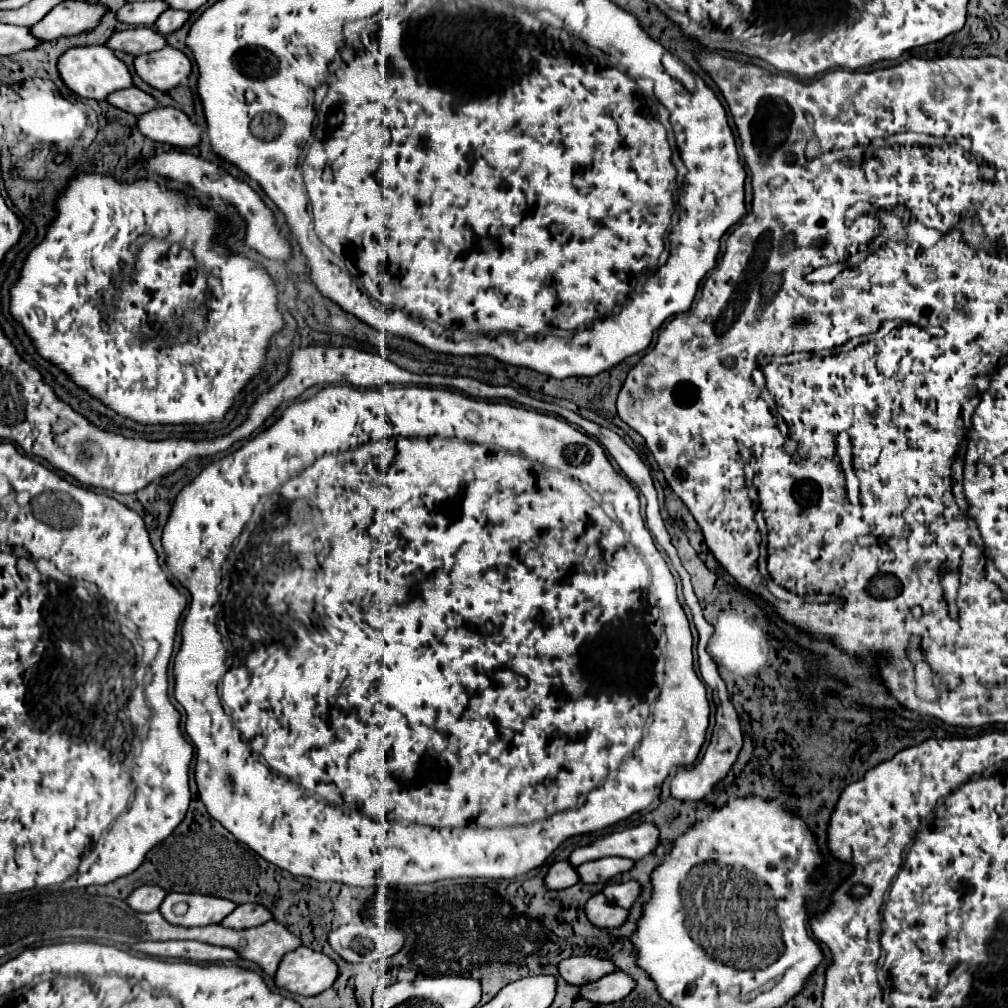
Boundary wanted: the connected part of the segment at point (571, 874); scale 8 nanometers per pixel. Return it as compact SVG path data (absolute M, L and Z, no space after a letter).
M568 862L552 864L548 870L548 876L546 876L546 886L550 890L564 890L564 888L570 888L578 882L580 882L580 876L578 876L576 868Z

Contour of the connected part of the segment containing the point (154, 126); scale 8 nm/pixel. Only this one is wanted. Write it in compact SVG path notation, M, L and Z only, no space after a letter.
M158 106L152 112L140 116L138 128L146 138L176 148L196 148L202 140L198 124L194 124L182 110L170 106Z

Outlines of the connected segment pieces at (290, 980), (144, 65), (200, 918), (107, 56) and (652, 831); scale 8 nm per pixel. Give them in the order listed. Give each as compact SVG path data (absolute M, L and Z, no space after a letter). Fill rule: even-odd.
M300 946L280 962L276 972L276 986L286 988L292 994L316 996L328 990L336 978L338 964L332 958Z
M168 46L158 52L150 52L138 56L134 60L134 68L144 82L158 90L170 90L188 80L192 72L192 62L184 52Z
M178 892L168 894L164 904L160 906L160 912L166 916L166 920L170 924L180 924L180 926L220 924L234 910L236 910L236 904L232 900L202 896L202 894L178 894ZM178 902L188 902L188 912L182 916L174 914L174 906Z
M84 46L84 48L70 48L62 54L58 62L58 70L66 86L76 92L82 98L94 98L94 100L106 100L112 92L132 88L132 74L130 68L116 58L116 54L106 46Z
M644 822L640 826L624 830L620 834L616 832L606 838L600 838L596 842L592 842L590 846L576 848L568 860L574 866L580 866L580 864L586 864L592 860L600 860L600 858L608 858L608 856L622 856L622 858L630 858L636 862L636 860L652 854L656 850L658 842L660 842L658 826L652 822Z

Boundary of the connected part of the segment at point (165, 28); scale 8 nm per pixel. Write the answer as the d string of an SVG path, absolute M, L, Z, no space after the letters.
M168 10L160 16L160 20L156 20L156 30L162 34L172 34L178 32L186 22L188 22L190 14L182 12L182 10Z

